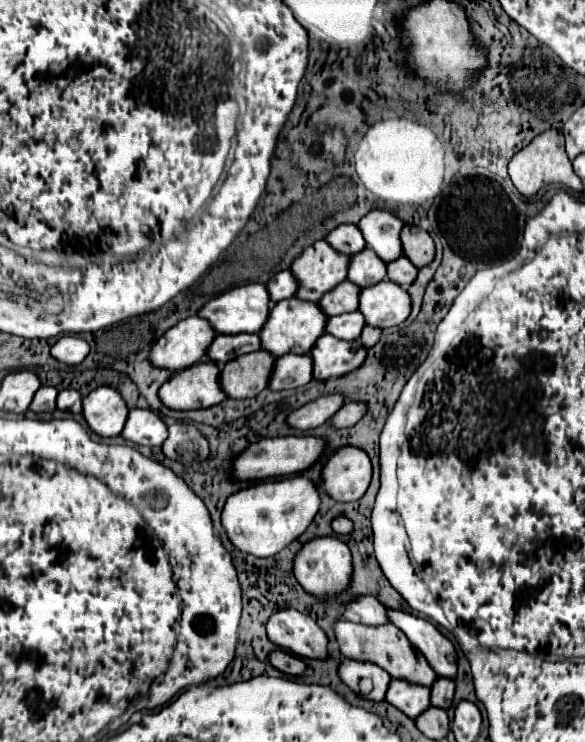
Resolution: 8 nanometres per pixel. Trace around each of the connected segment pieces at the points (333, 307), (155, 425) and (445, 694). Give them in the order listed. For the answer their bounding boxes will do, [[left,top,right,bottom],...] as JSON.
[[319,281,361,317],[121,409,167,447],[431,677,455,709]]

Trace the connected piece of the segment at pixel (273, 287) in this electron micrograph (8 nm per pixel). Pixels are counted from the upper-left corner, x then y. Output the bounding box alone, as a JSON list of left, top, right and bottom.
[267,271,297,303]

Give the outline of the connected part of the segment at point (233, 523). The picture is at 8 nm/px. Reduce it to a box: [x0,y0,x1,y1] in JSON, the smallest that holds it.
[221,475,319,557]

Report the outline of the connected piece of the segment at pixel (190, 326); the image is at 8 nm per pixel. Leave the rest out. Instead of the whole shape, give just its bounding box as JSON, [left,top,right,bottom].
[149,317,215,373]

